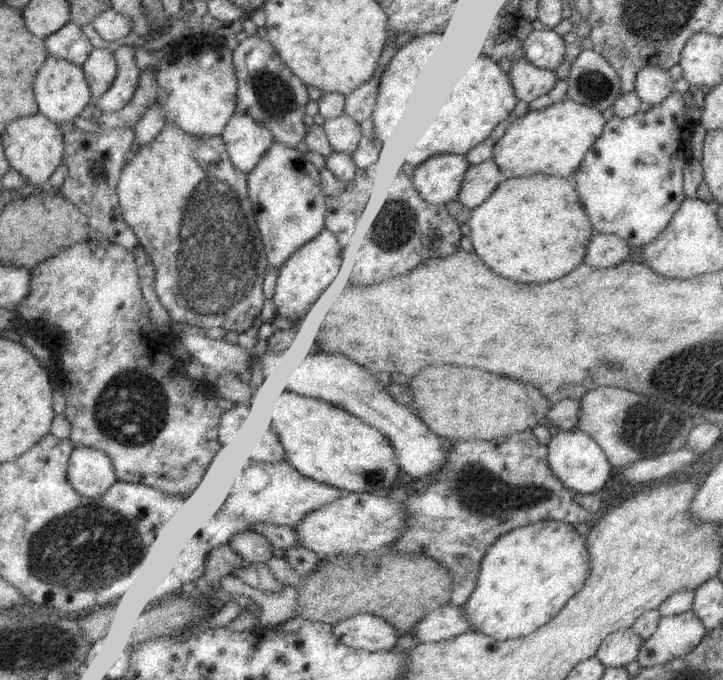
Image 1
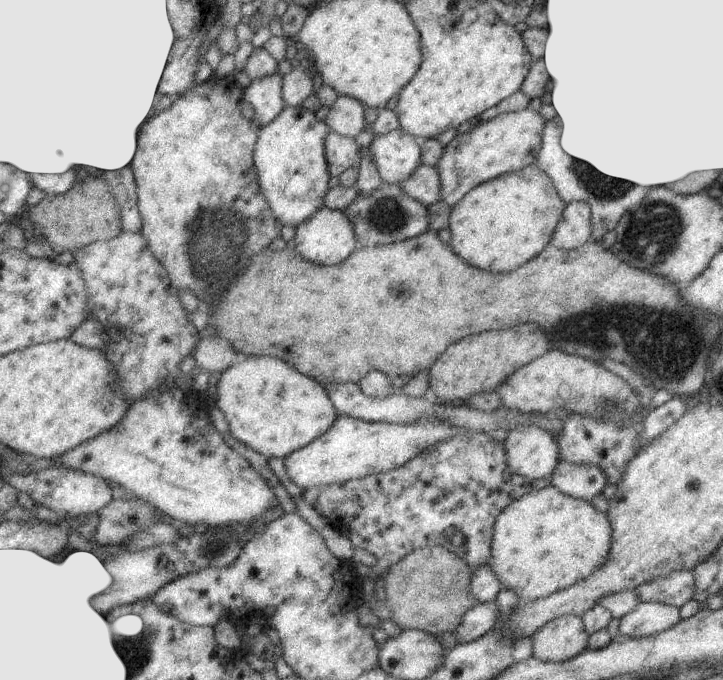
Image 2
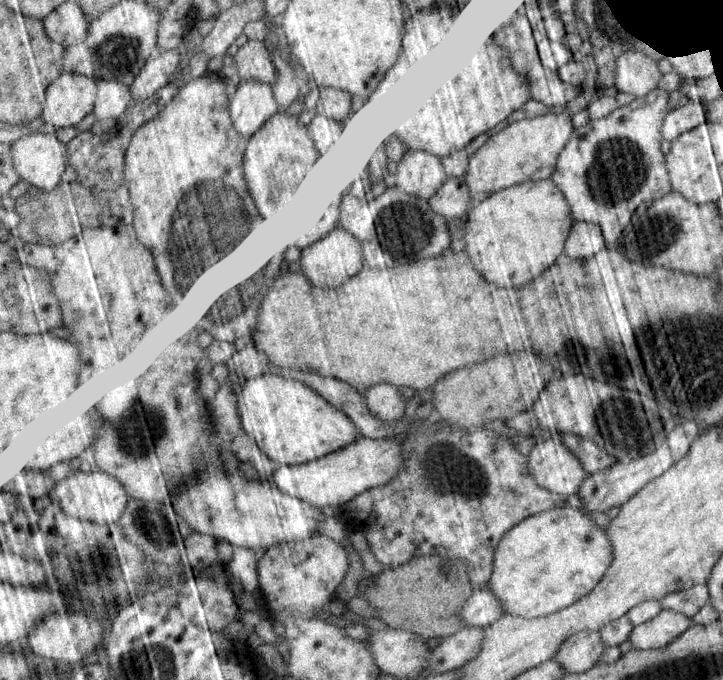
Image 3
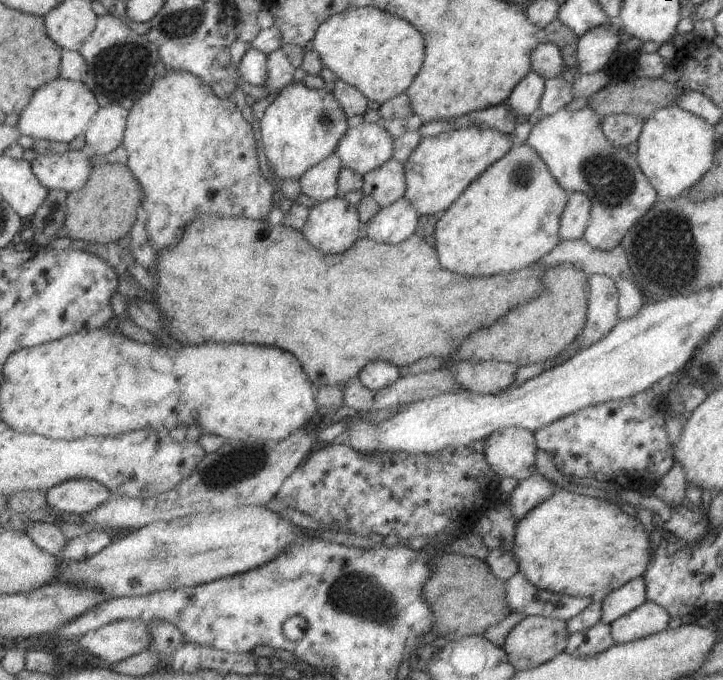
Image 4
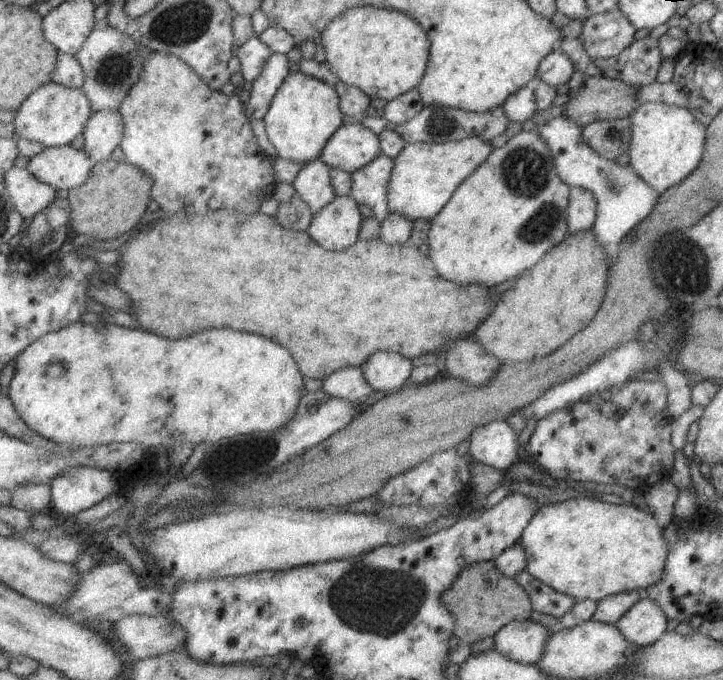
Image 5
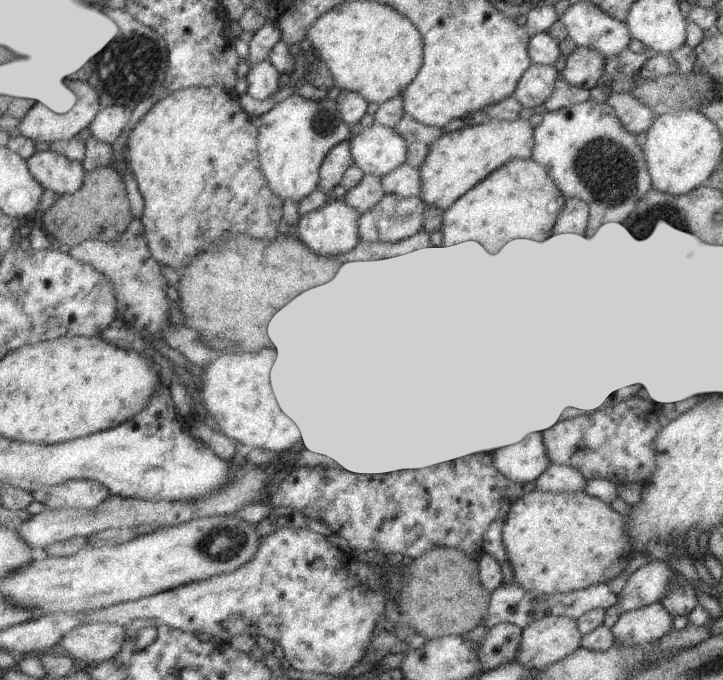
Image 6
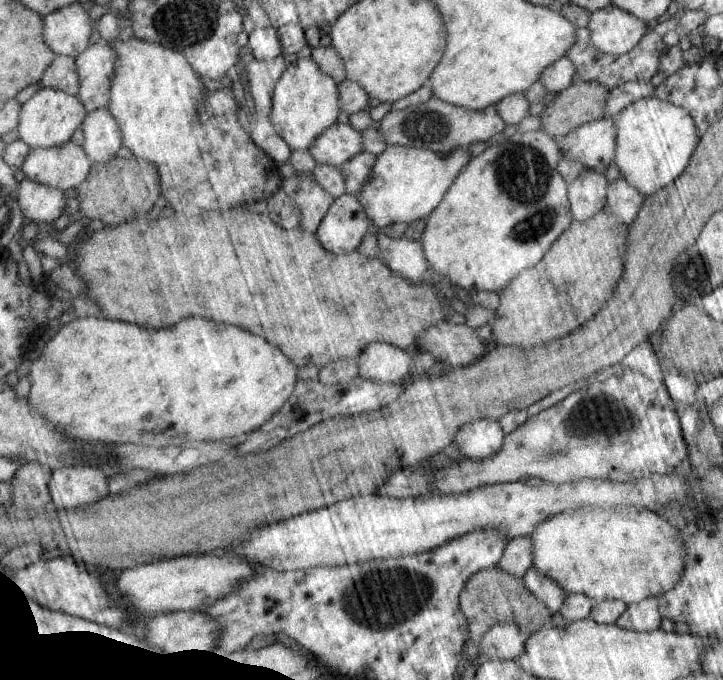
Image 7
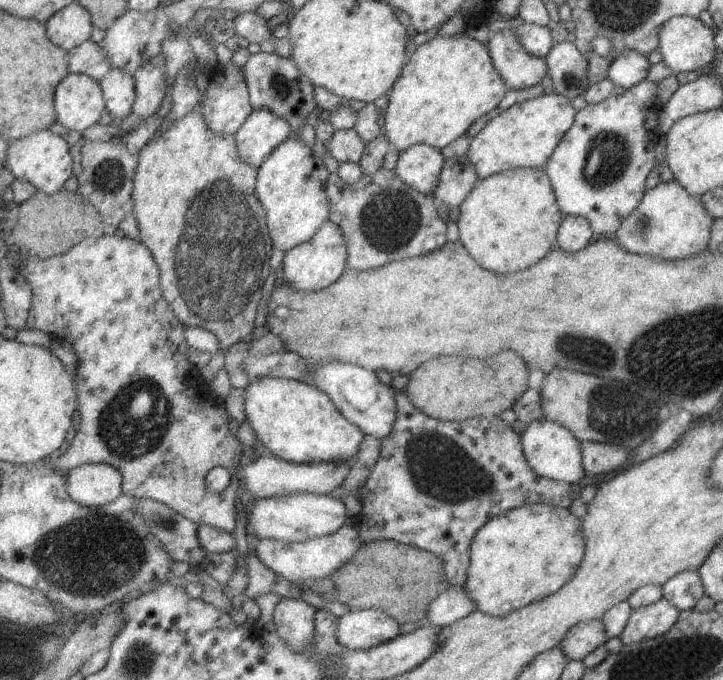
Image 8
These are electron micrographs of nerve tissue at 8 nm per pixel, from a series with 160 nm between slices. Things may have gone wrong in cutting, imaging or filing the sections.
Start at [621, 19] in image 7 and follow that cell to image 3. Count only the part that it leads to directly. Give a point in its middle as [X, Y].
[514, 33]

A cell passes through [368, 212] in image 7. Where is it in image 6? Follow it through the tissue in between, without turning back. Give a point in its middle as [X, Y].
[458, 159]

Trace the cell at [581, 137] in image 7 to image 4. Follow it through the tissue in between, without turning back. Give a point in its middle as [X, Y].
[621, 131]

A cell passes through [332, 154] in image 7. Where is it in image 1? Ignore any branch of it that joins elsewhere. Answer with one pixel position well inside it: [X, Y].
[438, 177]

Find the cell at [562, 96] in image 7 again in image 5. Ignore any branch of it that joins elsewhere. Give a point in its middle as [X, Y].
[590, 99]

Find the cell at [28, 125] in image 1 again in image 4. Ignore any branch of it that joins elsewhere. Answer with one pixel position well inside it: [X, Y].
[67, 172]

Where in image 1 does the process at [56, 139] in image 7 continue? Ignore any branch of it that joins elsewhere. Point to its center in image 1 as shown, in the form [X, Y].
[63, 90]

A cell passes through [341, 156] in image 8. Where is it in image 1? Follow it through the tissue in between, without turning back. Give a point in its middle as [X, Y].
[343, 133]

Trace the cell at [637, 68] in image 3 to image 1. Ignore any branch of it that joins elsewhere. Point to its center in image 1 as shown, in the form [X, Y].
[651, 85]

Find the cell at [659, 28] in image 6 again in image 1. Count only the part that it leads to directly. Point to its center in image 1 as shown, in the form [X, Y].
[705, 59]

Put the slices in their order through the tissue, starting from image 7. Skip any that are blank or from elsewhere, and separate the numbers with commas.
7, 5, 4, 6, 2, 3, 8, 1

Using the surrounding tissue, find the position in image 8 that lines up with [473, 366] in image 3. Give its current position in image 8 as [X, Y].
[460, 352]

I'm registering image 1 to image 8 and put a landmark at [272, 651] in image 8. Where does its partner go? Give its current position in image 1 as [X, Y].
[291, 662]

